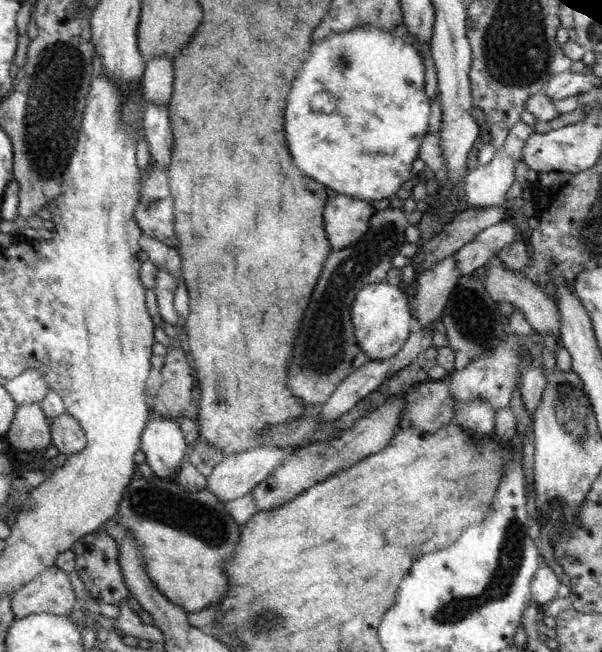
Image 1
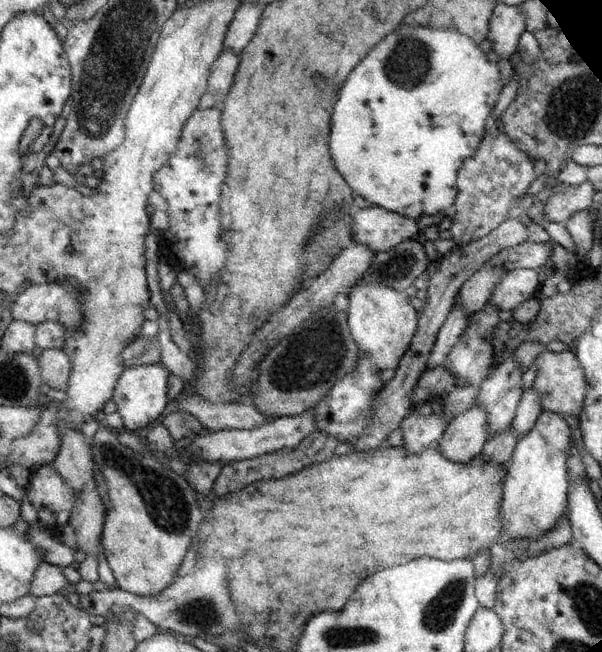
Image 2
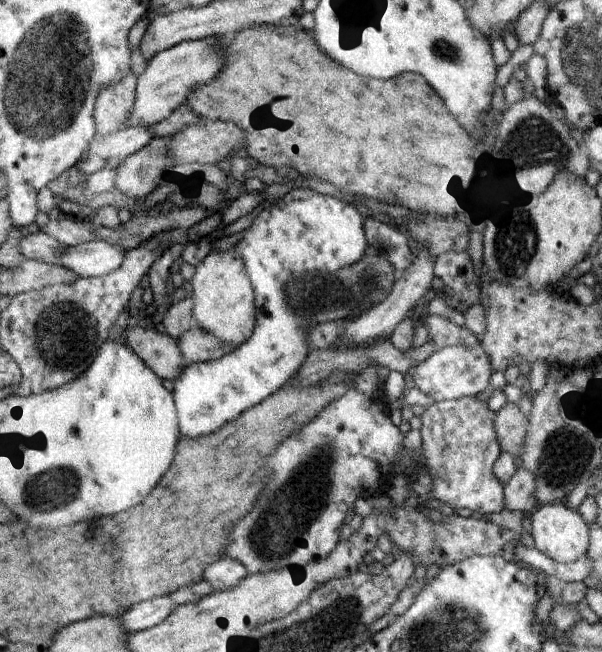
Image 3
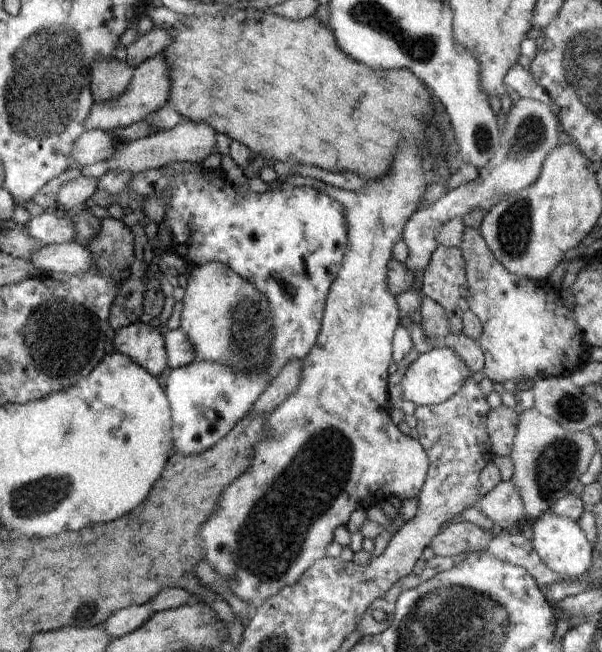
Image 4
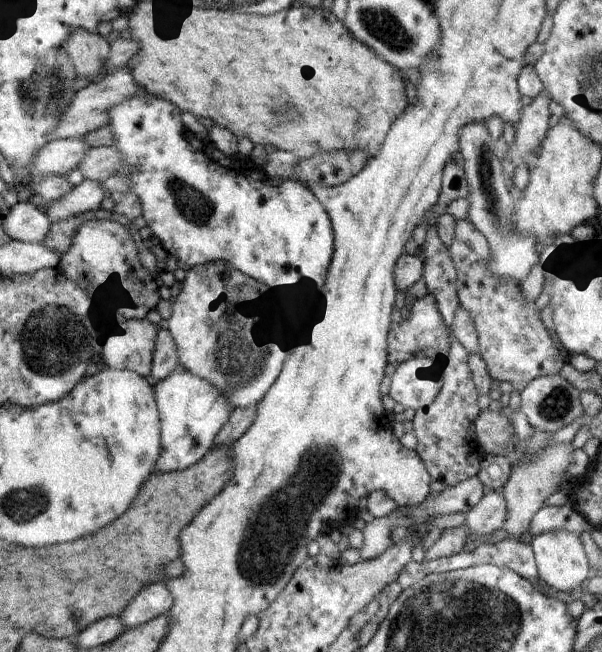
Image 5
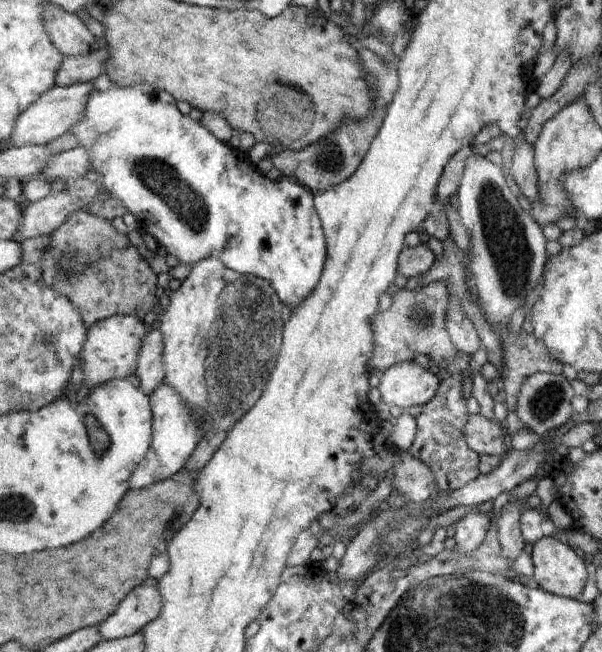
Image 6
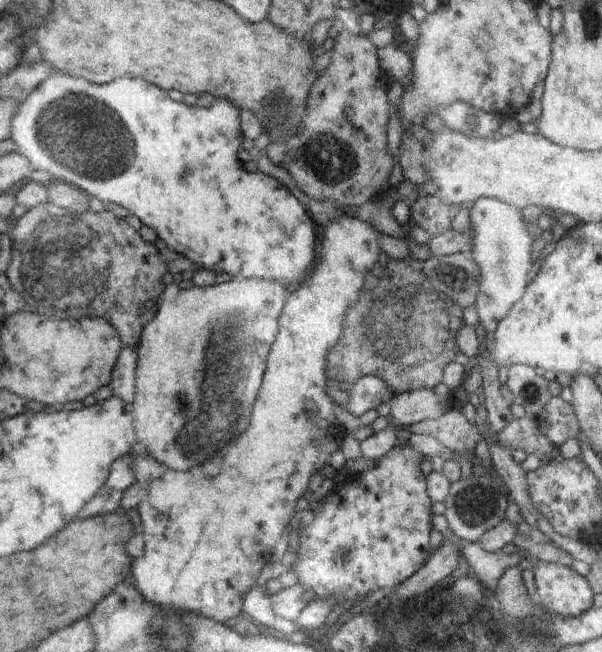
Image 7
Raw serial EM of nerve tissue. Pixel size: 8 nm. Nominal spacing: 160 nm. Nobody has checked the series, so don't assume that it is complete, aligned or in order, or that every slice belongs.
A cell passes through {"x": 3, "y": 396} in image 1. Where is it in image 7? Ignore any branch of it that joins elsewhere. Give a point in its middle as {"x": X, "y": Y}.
{"x": 560, "y": 590}

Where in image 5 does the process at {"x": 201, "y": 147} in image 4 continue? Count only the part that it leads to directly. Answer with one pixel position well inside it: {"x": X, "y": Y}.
{"x": 100, "y": 163}

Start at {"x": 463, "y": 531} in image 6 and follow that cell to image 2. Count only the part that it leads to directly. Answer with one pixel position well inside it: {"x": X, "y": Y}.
{"x": 18, "y": 339}

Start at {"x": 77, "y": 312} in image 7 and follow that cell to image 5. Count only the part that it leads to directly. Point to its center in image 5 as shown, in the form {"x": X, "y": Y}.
{"x": 102, "y": 258}

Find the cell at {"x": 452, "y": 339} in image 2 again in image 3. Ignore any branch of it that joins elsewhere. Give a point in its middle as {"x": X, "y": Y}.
{"x": 55, "y": 334}

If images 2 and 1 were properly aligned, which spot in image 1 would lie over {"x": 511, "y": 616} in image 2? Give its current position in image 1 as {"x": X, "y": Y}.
{"x": 577, "y": 554}

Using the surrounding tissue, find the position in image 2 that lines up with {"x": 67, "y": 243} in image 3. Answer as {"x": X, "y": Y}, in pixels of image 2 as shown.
{"x": 540, "y": 258}

